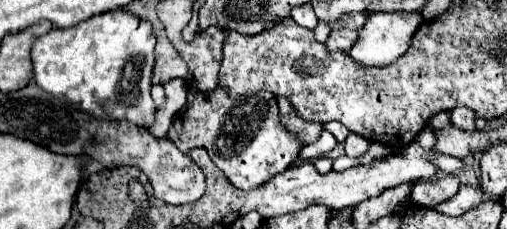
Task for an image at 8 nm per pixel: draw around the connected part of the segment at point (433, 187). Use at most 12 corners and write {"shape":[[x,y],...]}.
{"shape":[[453,175],[417,181],[411,201],[435,207],[459,189]]}

